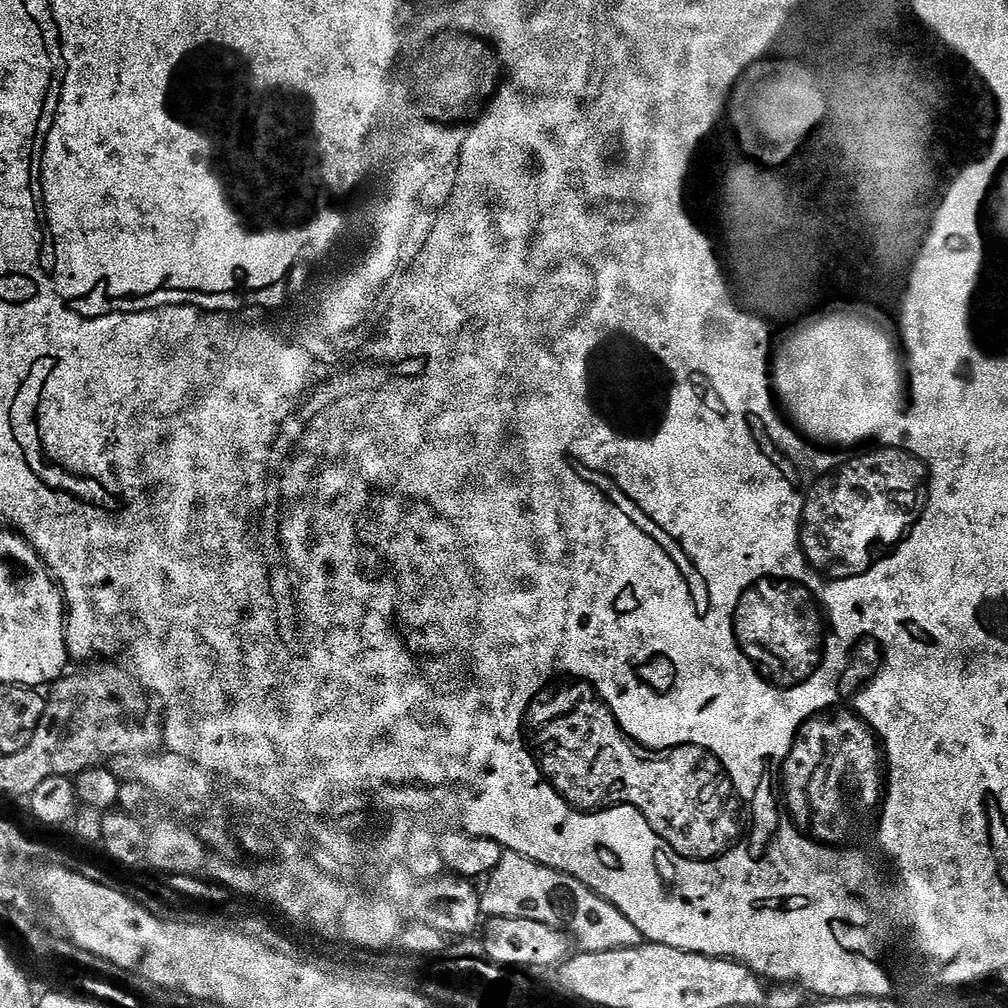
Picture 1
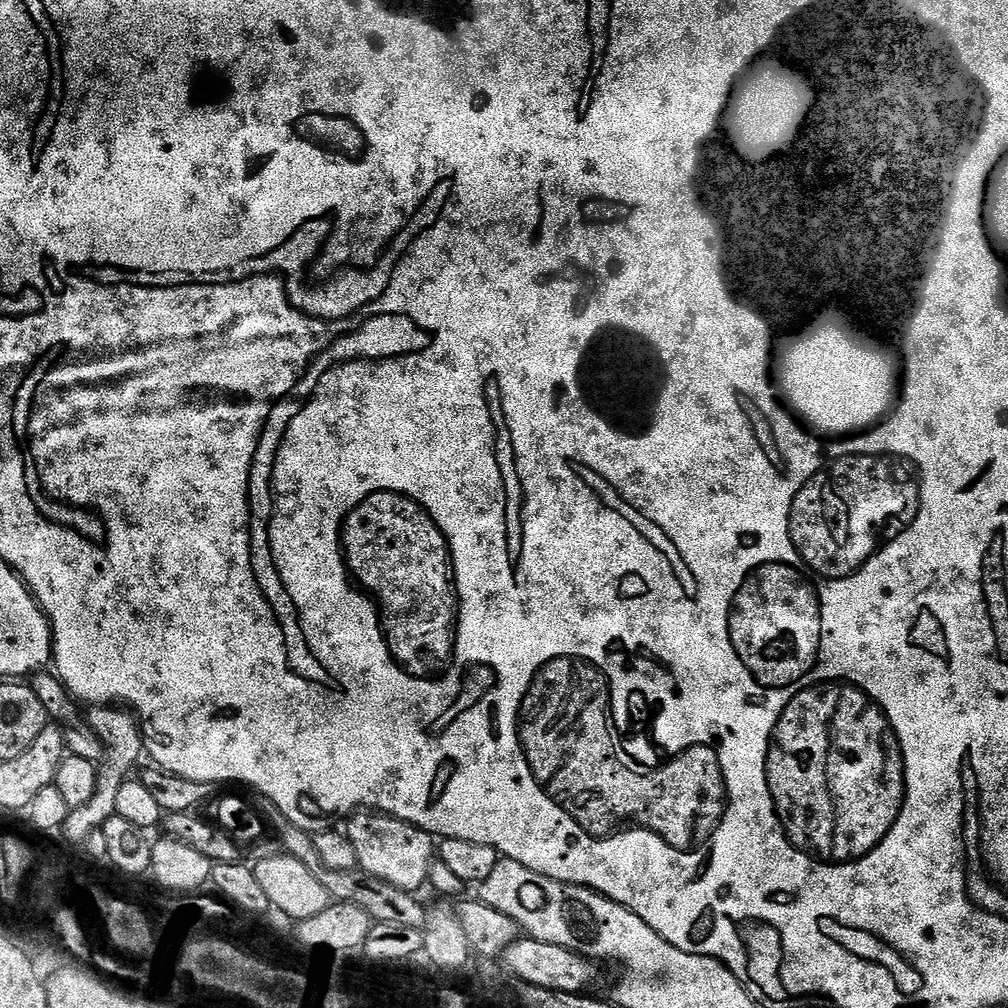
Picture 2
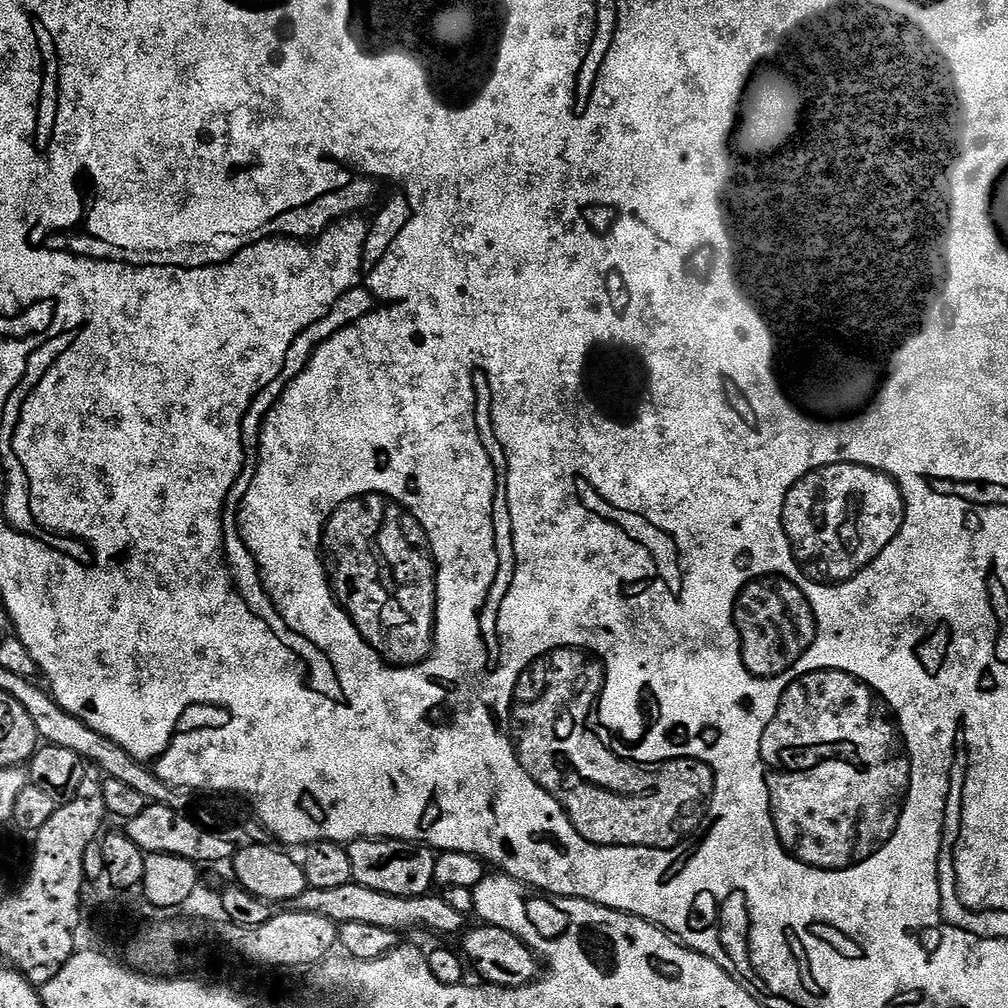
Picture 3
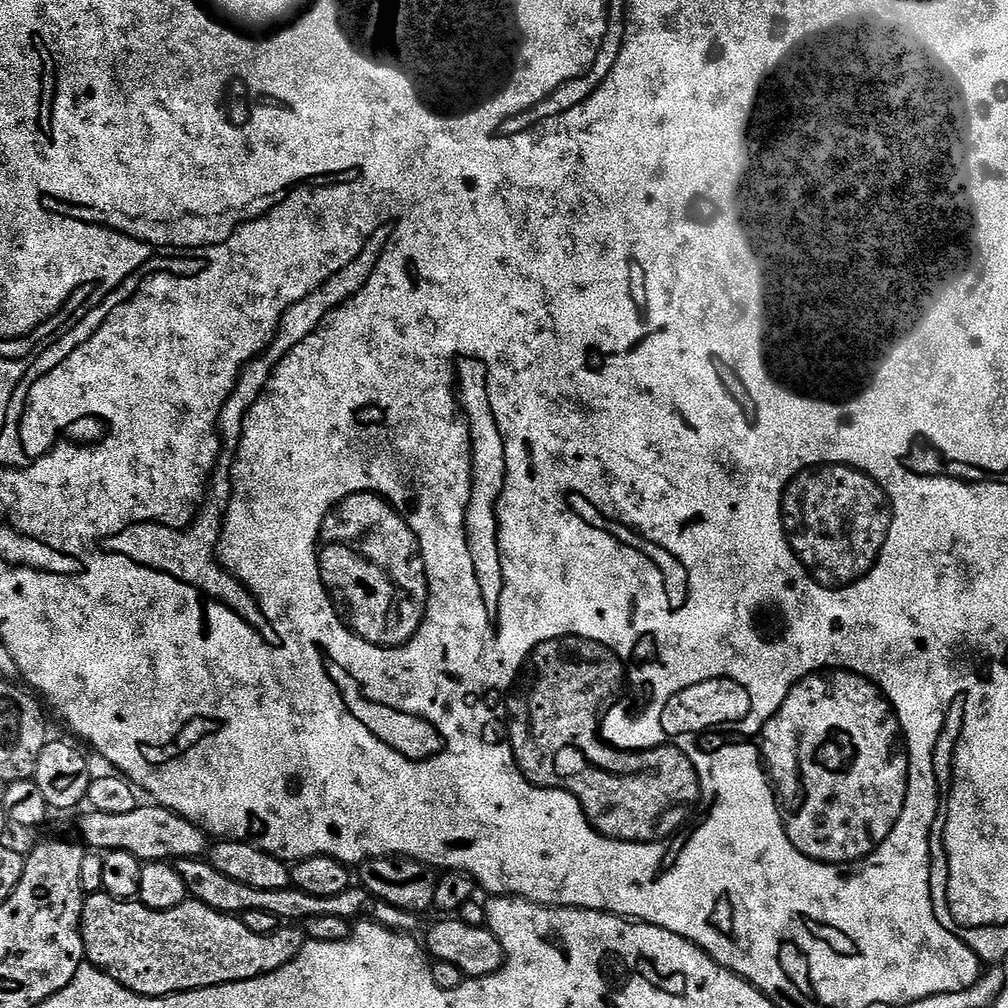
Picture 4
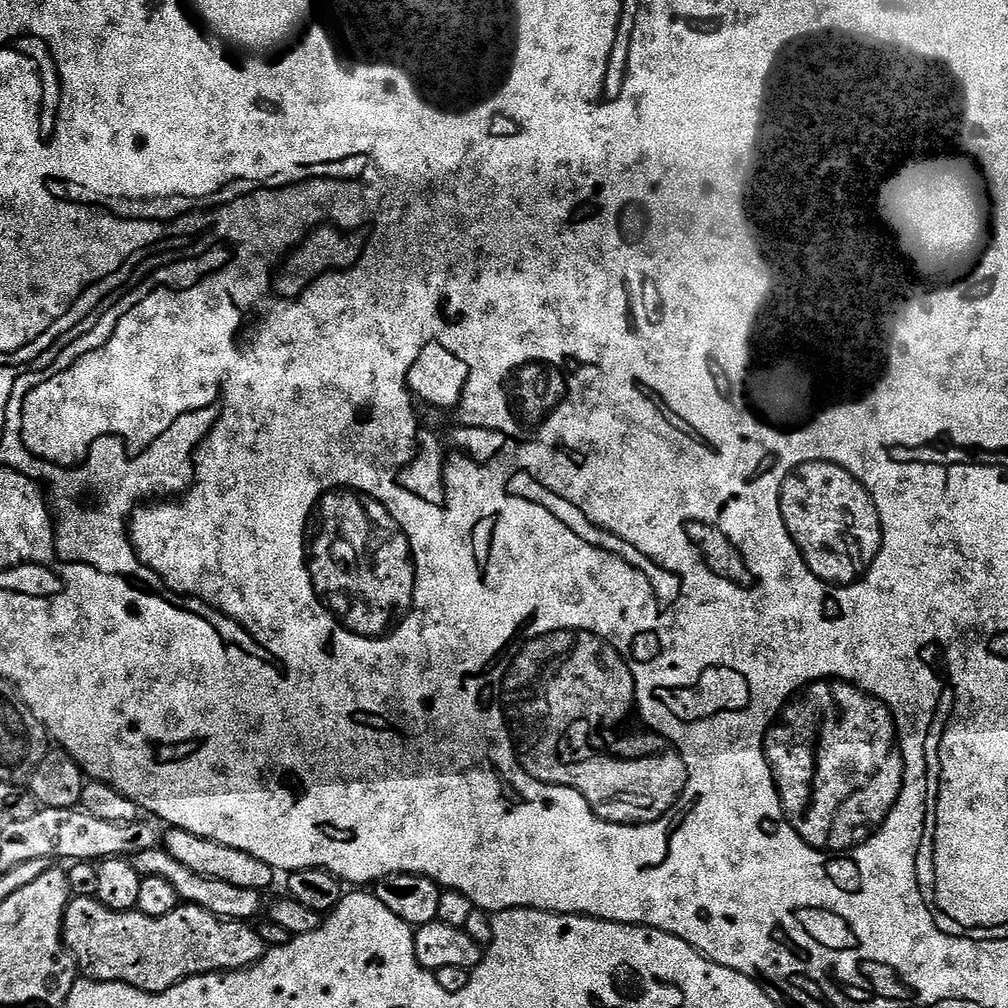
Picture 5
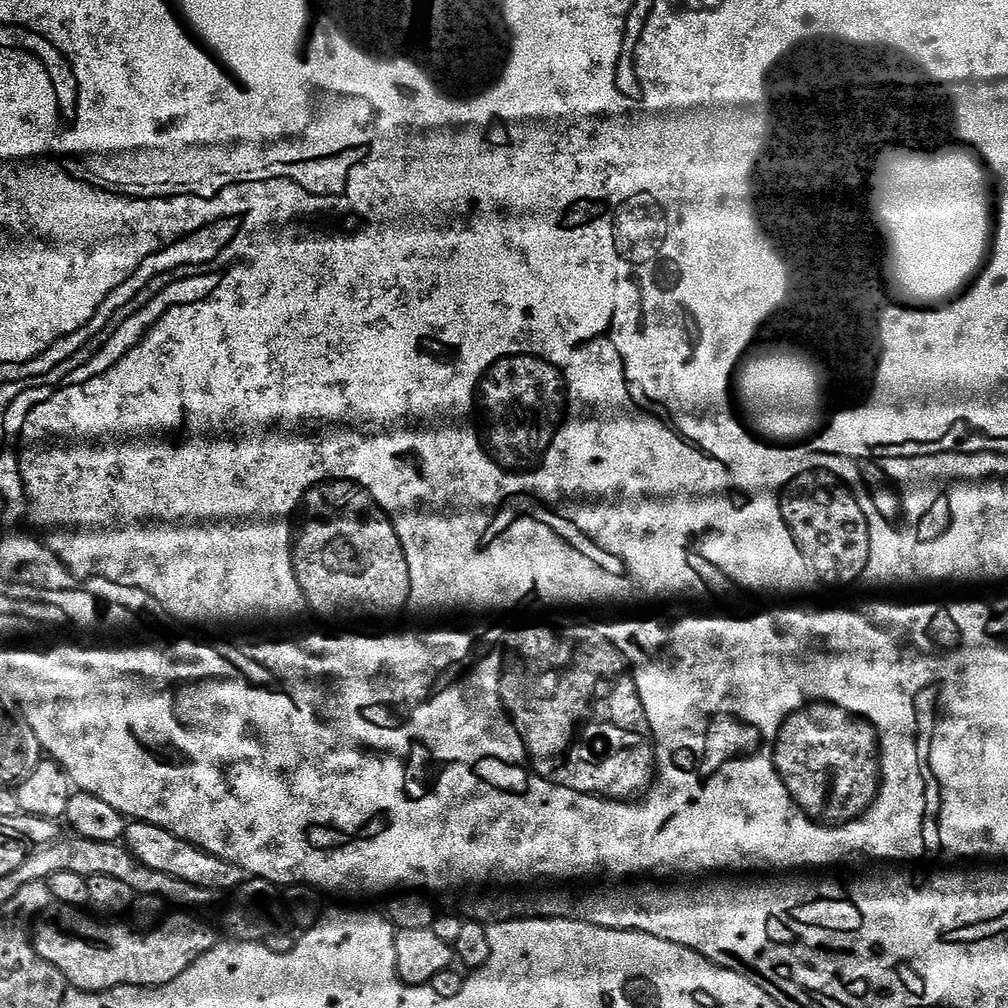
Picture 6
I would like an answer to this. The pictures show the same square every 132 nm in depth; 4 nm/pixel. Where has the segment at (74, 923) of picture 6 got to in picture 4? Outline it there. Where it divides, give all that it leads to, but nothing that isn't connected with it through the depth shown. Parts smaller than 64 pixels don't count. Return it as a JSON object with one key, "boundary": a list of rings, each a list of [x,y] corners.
{"boundary":[[[103,890],[85,895],[84,905],[82,906],[82,918],[80,919],[80,933],[82,934],[87,963],[91,964],[93,968],[99,968],[101,972],[106,972],[110,978],[117,980],[123,988],[137,992],[140,996],[174,996],[178,992],[193,992],[199,988],[233,984],[234,982],[242,982],[243,980],[258,978],[259,976],[276,972],[282,966],[286,966],[286,962],[293,960],[306,942],[305,933],[301,929],[299,932],[296,928],[299,927],[281,926],[275,928],[270,934],[254,934],[254,930],[246,930],[243,919],[239,915],[215,912],[210,906],[206,906],[202,902],[191,898],[184,900],[182,906],[178,906],[174,910],[150,910],[145,904],[136,900],[116,900]]]}

